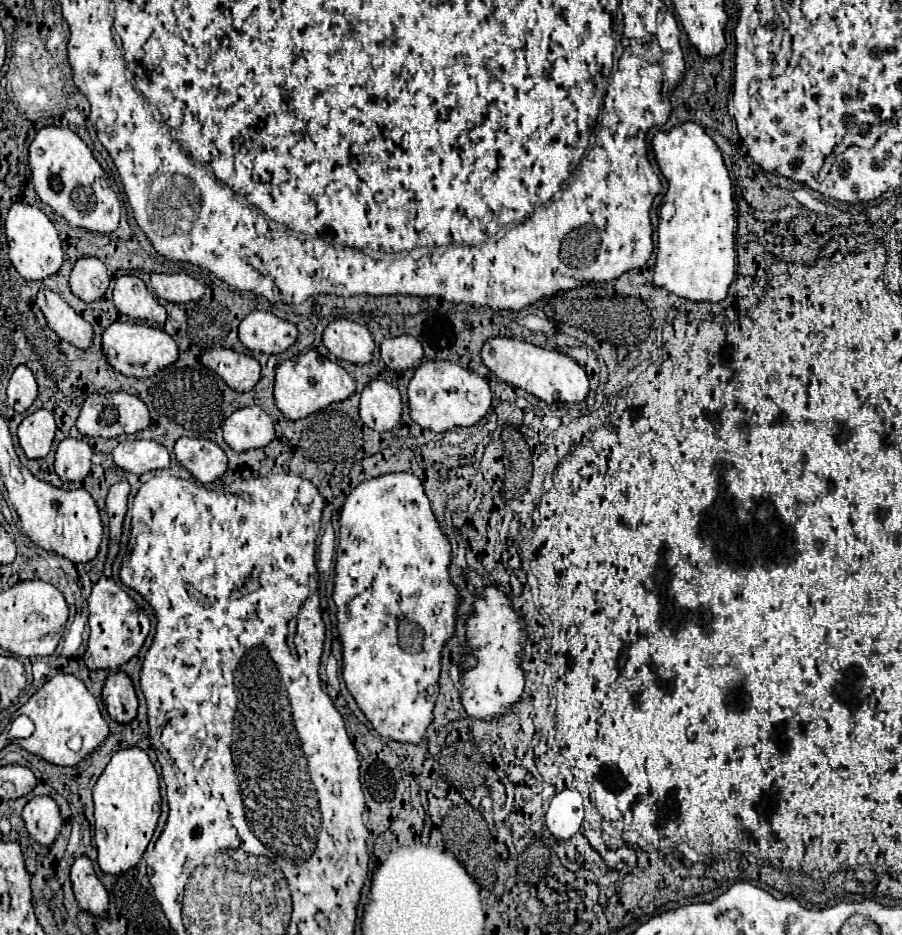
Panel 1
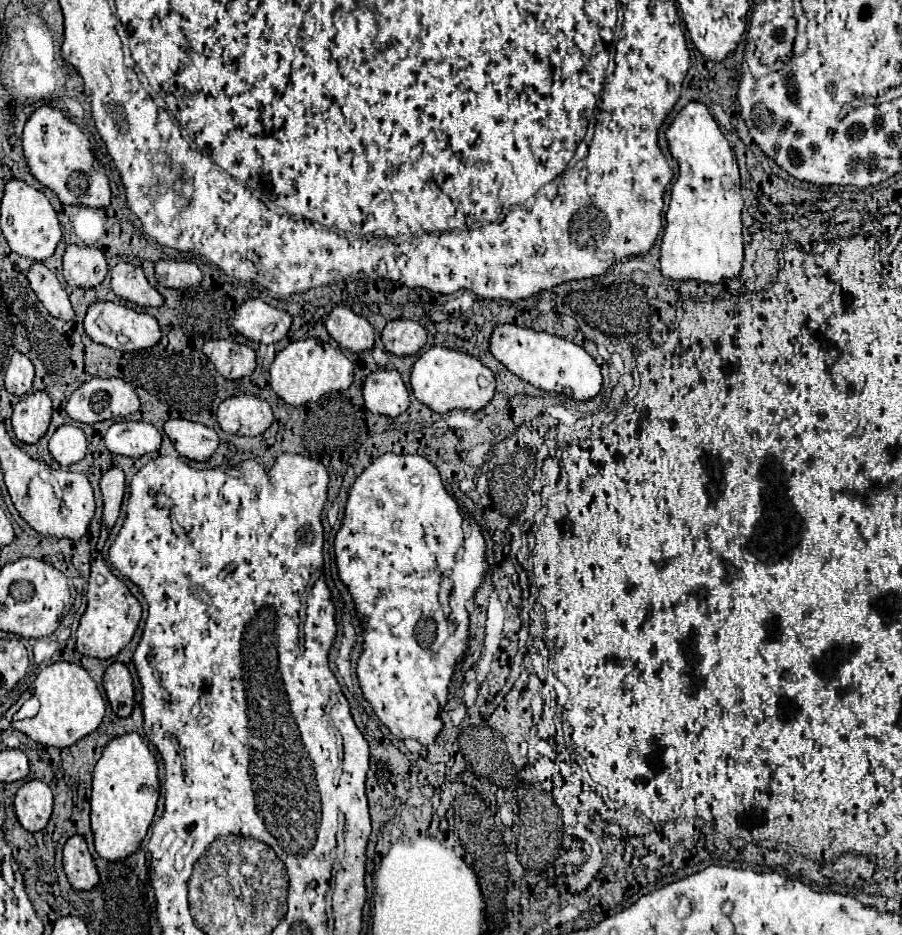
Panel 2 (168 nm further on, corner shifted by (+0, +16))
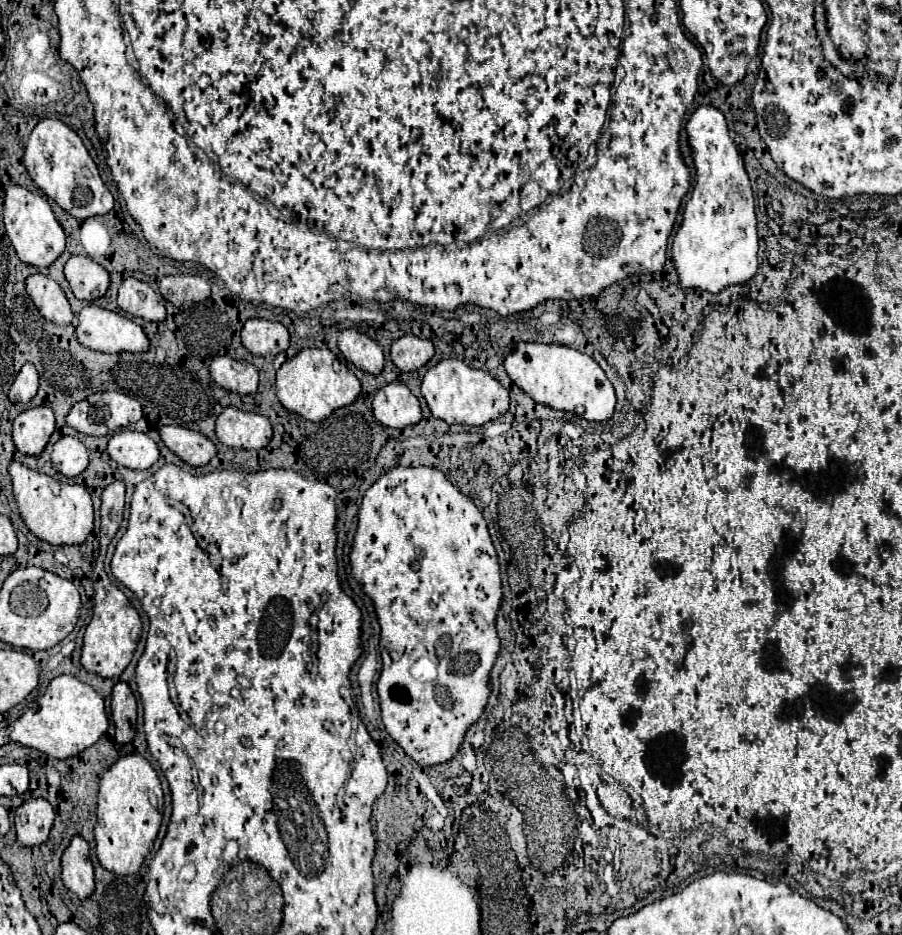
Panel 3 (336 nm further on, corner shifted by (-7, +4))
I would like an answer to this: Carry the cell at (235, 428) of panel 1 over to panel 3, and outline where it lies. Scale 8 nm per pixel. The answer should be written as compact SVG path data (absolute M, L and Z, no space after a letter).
M228 406L216 418L216 438L228 448L264 448L272 438L266 416Z

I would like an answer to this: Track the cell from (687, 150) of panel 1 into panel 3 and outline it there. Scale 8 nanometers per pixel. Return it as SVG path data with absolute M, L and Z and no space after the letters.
M700 106L686 124L688 142L696 164L696 186L684 210L684 220L672 242L672 260L676 264L682 288L700 288L720 292L732 284L748 282L756 270L758 230L754 196L744 160L728 136L728 124L714 106Z

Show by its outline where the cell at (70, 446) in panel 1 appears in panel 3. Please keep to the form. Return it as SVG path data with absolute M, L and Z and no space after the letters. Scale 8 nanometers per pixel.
M62 436L52 448L52 466L66 478L74 478L88 466L88 450L78 438Z

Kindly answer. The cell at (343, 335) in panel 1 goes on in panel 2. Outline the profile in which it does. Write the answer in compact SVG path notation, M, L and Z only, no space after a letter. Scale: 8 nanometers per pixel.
M345 306L333 308L325 326L329 336L345 350L363 352L373 348L373 326Z

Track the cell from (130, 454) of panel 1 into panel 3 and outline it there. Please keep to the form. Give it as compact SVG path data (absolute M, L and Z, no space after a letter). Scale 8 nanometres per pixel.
M136 430L116 432L108 442L108 454L120 466L132 470L146 470L160 456L156 442L144 432L136 432Z

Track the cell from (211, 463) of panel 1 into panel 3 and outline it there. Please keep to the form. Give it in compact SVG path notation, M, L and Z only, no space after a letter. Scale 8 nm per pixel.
M162 426L160 438L188 466L204 466L216 454L216 446L204 434L182 426Z

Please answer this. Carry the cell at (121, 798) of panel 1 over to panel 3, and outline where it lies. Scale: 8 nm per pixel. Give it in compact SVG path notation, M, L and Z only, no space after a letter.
M140 754L118 758L102 776L94 824L96 856L102 866L118 876L138 872L162 824L162 788L156 770Z

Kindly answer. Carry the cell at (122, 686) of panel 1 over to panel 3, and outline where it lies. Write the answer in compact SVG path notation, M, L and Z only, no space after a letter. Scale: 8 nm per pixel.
M118 682L112 690L112 720L116 726L116 742L132 742L136 734L136 698L126 682Z

